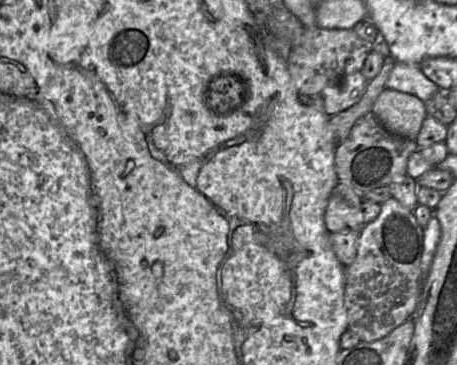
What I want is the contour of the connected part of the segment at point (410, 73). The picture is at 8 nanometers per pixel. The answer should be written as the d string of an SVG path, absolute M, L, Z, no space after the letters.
M396 62L391 70L385 87L412 94L425 102L440 88L428 79L418 65Z

